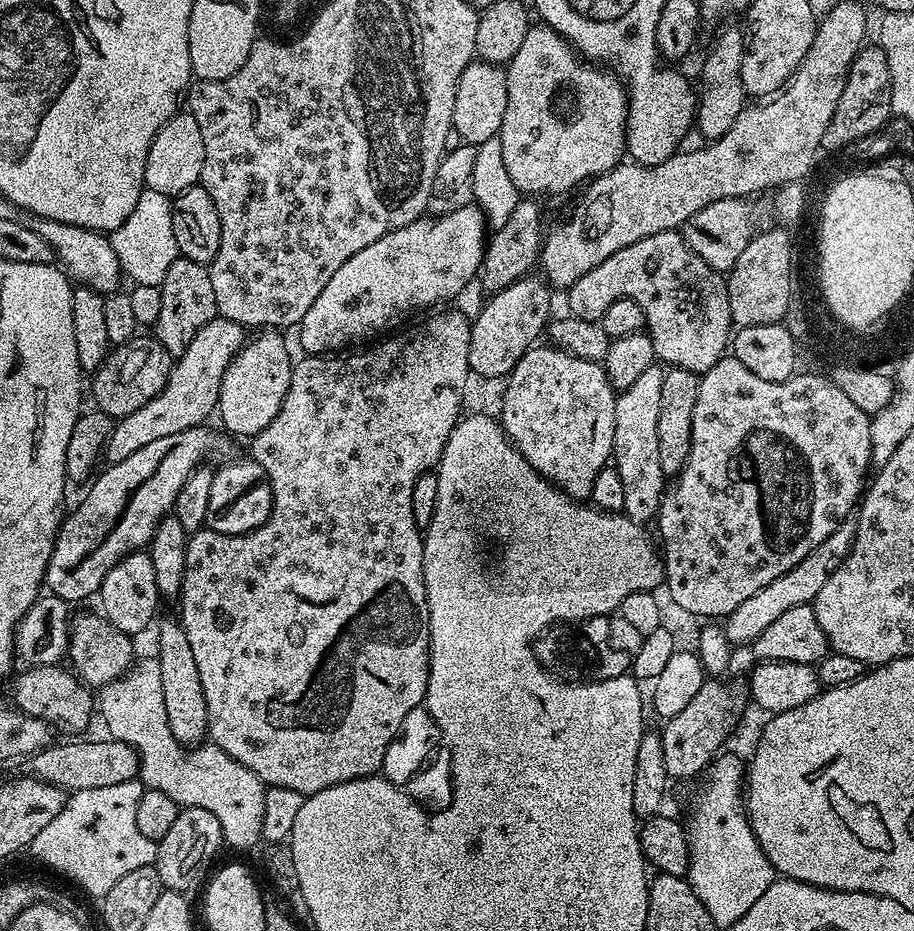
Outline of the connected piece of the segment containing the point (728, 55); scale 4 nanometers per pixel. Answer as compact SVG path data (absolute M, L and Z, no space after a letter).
M724 28L716 36L698 80L698 103L696 105L695 131L701 132L705 141L720 140L746 107L746 93L742 86L742 58L746 51L746 36L736 28Z

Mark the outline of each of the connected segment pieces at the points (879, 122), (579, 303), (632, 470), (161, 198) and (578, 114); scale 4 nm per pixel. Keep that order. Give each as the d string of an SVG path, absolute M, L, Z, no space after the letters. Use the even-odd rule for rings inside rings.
M865 43L850 66L846 86L842 86L842 98L838 98L838 106L834 106L830 126L826 126L826 134L822 134L823 151L836 152L847 144L848 147L855 146L862 138L866 138L866 134L874 134L893 116L892 79L886 50L882 50L879 43Z
M679 231L650 234L650 238L642 238L642 242L634 242L634 246L622 246L618 254L610 254L606 262L594 266L587 274L582 274L578 282L566 289L568 296L567 311L583 320L600 321L602 314L610 302L618 302L618 298L630 298L642 306L644 328L656 351L656 360L661 365L690 370L697 374L708 372L717 362L723 360L730 348L730 337L734 331L730 314L730 298L725 273L714 270L684 241Z
M653 366L642 370L642 375L616 398L616 425L614 426L614 467L622 478L626 497L623 515L631 520L645 522L657 515L664 501L666 477L658 462L658 410L662 403L662 378L665 369Z
M145 187L138 198L138 206L130 210L130 218L122 222L110 233L114 246L114 254L118 254L121 273L132 279L133 285L154 286L159 288L166 278L166 270L170 270L170 262L180 255L174 242L174 222L172 221L172 200L166 194L158 194L158 190Z
M547 24L537 25L537 28L536 25L529 27L518 54L506 65L506 110L498 135L510 182L514 182L517 192L532 198L540 198L543 192L568 188L579 180L587 181L615 168L625 155L628 139L628 89L623 80L611 70L585 62Z

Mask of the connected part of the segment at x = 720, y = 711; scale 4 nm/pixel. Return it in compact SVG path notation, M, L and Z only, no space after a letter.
M728 678L705 679L702 690L672 720L663 725L660 732L662 755L666 761L669 777L684 780L687 776L699 777L716 759L728 735L736 728L744 707L749 707L750 692L740 684L731 684Z

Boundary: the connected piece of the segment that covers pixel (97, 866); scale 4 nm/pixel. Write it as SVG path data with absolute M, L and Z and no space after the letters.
M135 783L119 784L71 793L58 818L34 838L30 852L46 867L73 880L86 895L102 898L126 874L156 863L157 841L145 838L134 818L140 797L136 787Z

